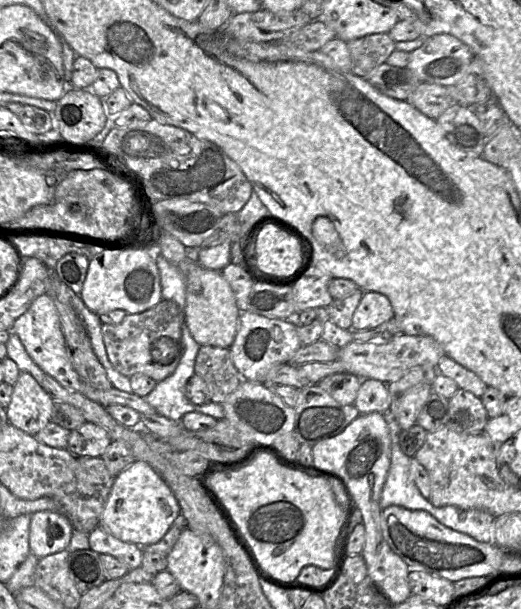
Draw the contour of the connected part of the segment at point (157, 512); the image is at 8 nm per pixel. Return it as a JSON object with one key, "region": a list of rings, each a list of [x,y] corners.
{"region":[[[135,460],[114,479],[101,515],[101,525],[117,539],[138,546],[158,543],[181,514],[169,485],[148,463]]]}

